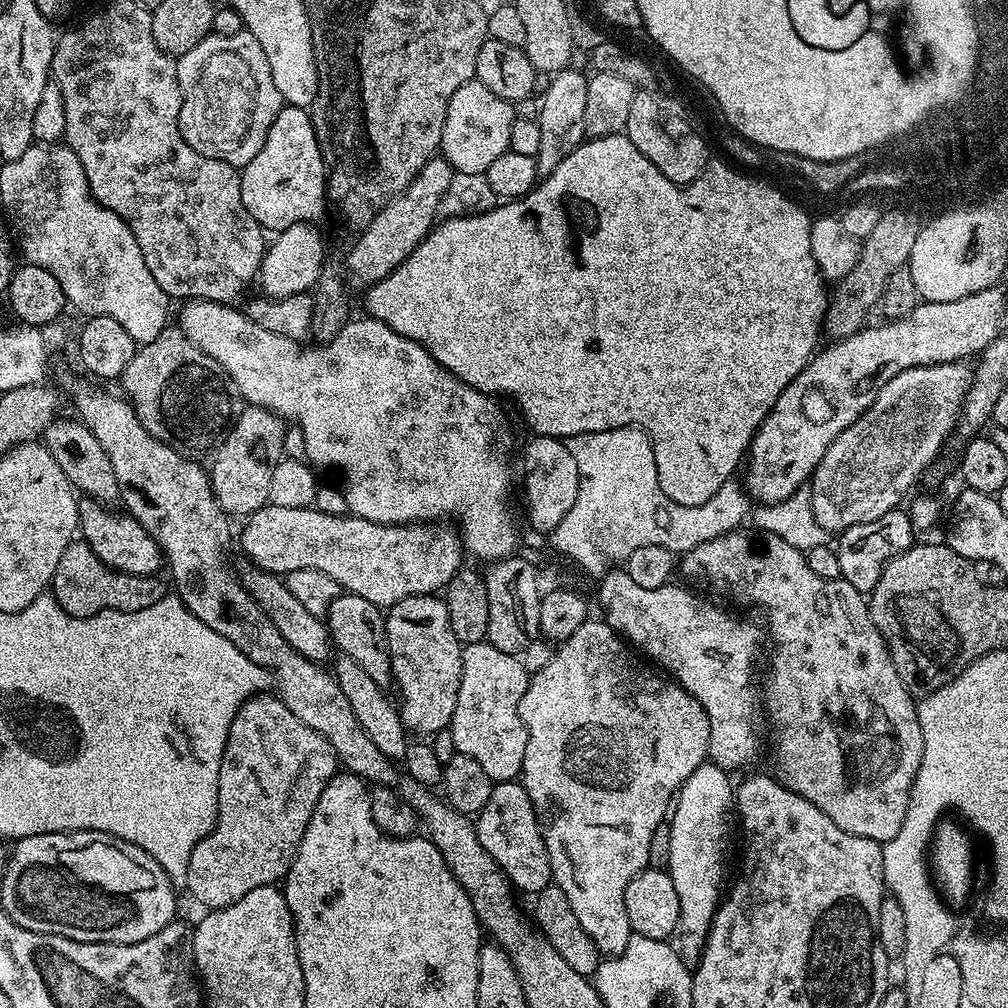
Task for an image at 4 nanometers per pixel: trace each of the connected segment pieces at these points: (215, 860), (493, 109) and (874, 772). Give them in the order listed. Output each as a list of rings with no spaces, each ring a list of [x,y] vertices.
[[[261,694],[244,703],[236,711],[236,717],[230,726],[230,734],[226,738],[226,750],[222,754],[222,770],[218,774],[218,818],[216,825],[212,827],[210,834],[206,834],[206,838],[202,838],[202,842],[198,842],[198,846],[194,846],[194,854],[190,854],[186,888],[192,891],[193,898],[198,903],[205,904],[203,907],[208,910],[225,908],[238,902],[238,898],[243,898],[245,894],[250,894],[250,890],[258,890],[258,886],[279,885],[288,875],[292,859],[296,856],[298,846],[302,842],[302,834],[306,834],[310,814],[314,814],[314,806],[318,806],[318,800],[322,798],[322,790],[326,790],[330,778],[336,775],[337,771],[338,761],[330,742],[326,742],[326,738],[322,738],[322,734],[318,734],[318,730],[310,730],[310,726],[306,726],[306,722],[298,722],[298,718],[294,718],[294,714],[290,714],[290,710],[286,710],[279,695]]]
[[[480,80],[466,82],[466,86],[458,86],[458,90],[454,90],[454,98],[450,98],[446,106],[446,126],[442,126],[439,155],[443,156],[453,172],[484,173],[490,162],[498,158],[498,154],[508,151],[510,126],[514,126],[516,119],[515,110],[509,101],[486,90]]]
[[[737,530],[728,532],[724,536],[714,538],[710,542],[702,542],[702,546],[694,546],[690,551],[683,553],[678,560],[679,575],[684,575],[688,580],[697,580],[698,583],[708,583],[716,592],[729,592],[740,604],[749,604],[752,608],[761,608],[768,619],[766,632],[772,635],[772,665],[768,668],[768,677],[762,684],[762,708],[768,711],[768,720],[772,723],[772,752],[776,755],[776,764],[780,767],[779,779],[790,790],[794,790],[802,798],[814,802],[818,810],[822,810],[834,822],[834,826],[846,830],[846,834],[858,834],[858,838],[870,838],[881,846],[890,842],[894,834],[902,826],[906,818],[908,803],[912,797],[914,778],[918,774],[918,766],[922,762],[922,726],[918,722],[916,713],[918,704],[913,693],[909,692],[894,662],[888,653],[888,647],[884,644],[882,634],[874,626],[872,615],[868,609],[868,600],[865,593],[854,590],[850,582],[843,578],[831,580],[830,578],[818,578],[814,570],[810,570],[807,555],[803,551],[790,546],[782,538],[772,533],[757,534],[755,531],[744,532]]]

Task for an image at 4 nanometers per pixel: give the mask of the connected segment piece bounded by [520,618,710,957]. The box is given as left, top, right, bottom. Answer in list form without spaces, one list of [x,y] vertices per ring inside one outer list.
[[[589,618],[570,638],[566,638],[551,653],[546,666],[530,676],[526,686],[526,694],[522,694],[520,703],[520,717],[528,727],[526,738],[526,758],[522,783],[526,794],[530,794],[530,802],[536,811],[536,820],[542,830],[542,838],[546,842],[546,854],[550,858],[552,883],[559,886],[562,894],[574,909],[582,930],[590,934],[594,946],[605,957],[617,956],[626,950],[628,941],[634,933],[630,926],[630,918],[626,918],[626,886],[639,872],[649,867],[647,854],[649,853],[650,838],[658,824],[666,820],[673,807],[678,789],[684,785],[686,778],[698,770],[700,764],[708,760],[710,746],[710,718],[706,718],[706,710],[702,710],[700,703],[692,697],[681,684],[661,674],[651,663],[645,662],[629,645],[619,632],[605,624],[603,619]]]

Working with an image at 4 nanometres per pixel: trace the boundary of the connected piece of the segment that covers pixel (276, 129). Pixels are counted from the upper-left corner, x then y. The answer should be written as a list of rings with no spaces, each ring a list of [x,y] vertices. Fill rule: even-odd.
[[[281,108],[262,150],[240,172],[240,185],[242,206],[265,230],[277,233],[295,224],[316,222],[326,205],[326,169],[309,109]]]

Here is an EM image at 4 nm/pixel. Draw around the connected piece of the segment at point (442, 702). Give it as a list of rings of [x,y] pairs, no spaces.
[[[422,595],[402,598],[397,604],[387,609],[384,618],[384,629],[386,630],[386,638],[388,639],[388,660],[392,663],[392,679],[395,687],[400,687],[400,700],[398,699],[398,707],[400,717],[404,723],[405,729],[409,733],[415,734],[420,738],[431,738],[437,732],[443,732],[449,727],[454,718],[454,706],[458,706],[458,686],[462,682],[462,645],[458,638],[454,638],[454,630],[450,630],[450,614],[446,614],[446,606],[443,599],[439,595]]]

